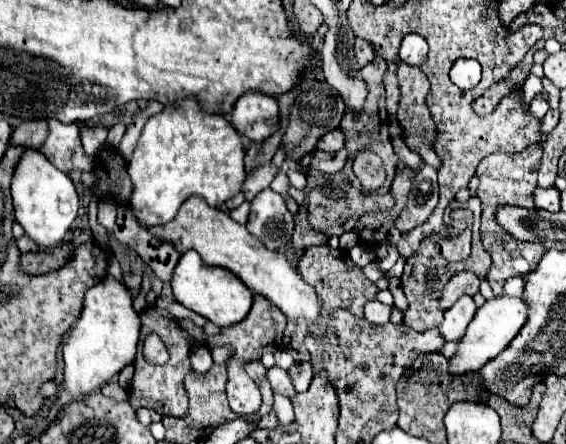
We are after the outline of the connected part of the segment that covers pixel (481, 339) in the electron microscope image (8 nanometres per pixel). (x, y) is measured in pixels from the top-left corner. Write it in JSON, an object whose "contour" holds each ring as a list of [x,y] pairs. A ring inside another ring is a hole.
{"contour":[[[502,294],[486,300],[484,306],[476,310],[474,320],[468,324],[466,336],[460,340],[458,352],[450,358],[450,372],[466,374],[466,372],[480,370],[488,360],[496,358],[496,354],[500,354],[500,350],[504,350],[510,344],[510,340],[524,326],[524,320],[528,320],[528,304],[524,304],[522,298]]]}

